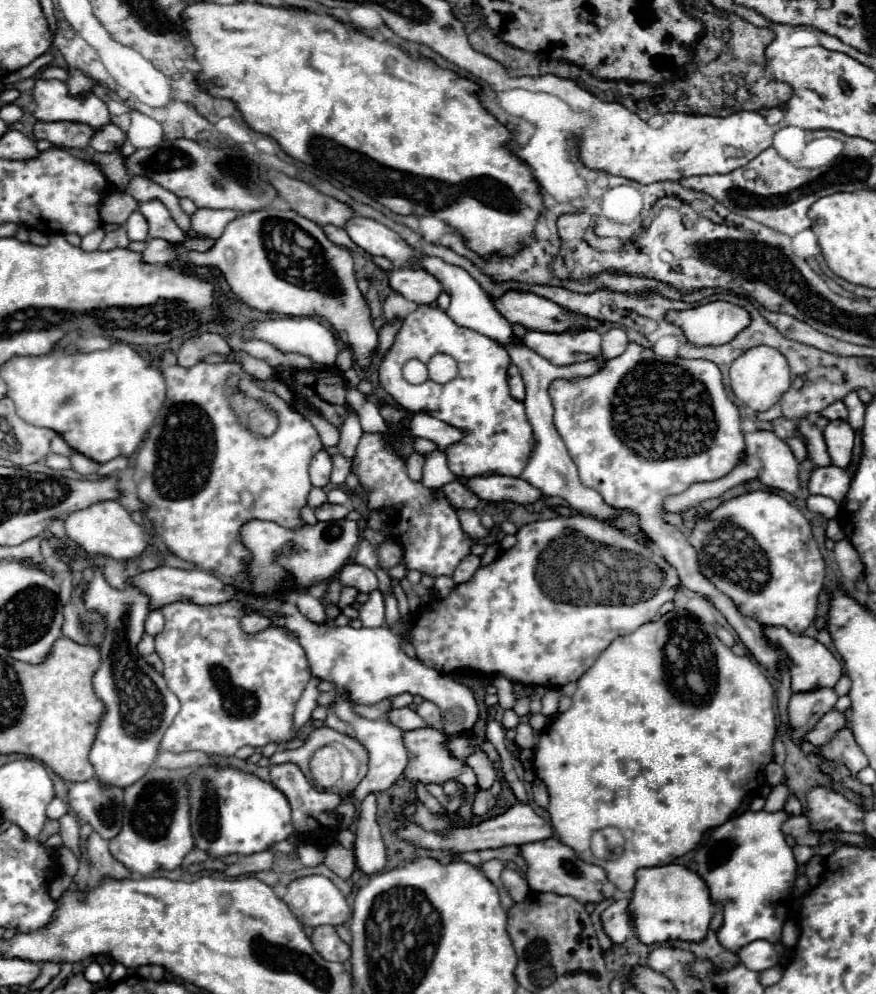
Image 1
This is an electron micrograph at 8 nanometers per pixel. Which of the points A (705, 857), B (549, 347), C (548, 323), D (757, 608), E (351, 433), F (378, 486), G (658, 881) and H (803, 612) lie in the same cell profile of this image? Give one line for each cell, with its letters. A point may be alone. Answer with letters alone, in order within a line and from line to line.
A
B
C
D H
E
F
G

